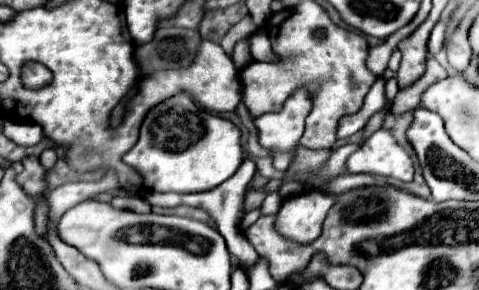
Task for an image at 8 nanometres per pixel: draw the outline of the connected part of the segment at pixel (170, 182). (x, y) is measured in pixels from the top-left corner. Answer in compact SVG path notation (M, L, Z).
M177 94L155 106L143 120L139 142L123 162L141 172L143 184L155 192L205 192L227 180L243 161L239 129L201 110L189 94Z

